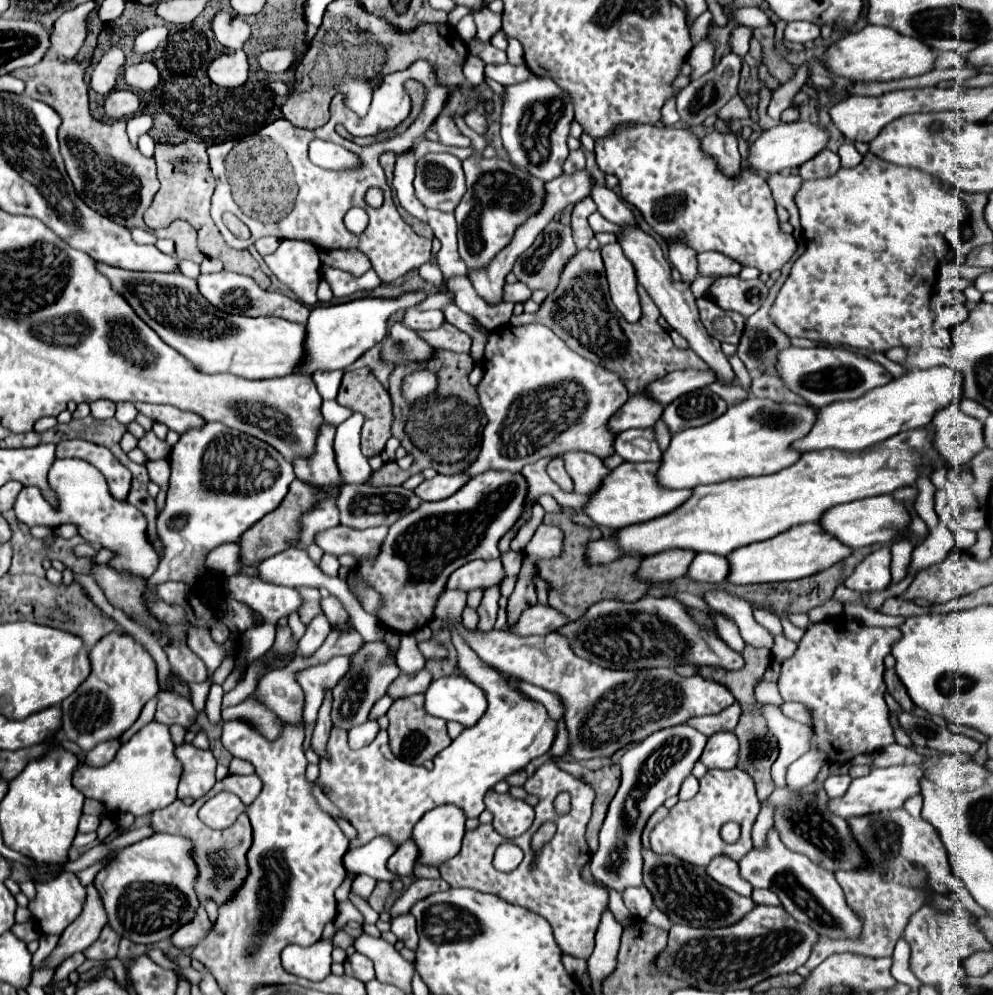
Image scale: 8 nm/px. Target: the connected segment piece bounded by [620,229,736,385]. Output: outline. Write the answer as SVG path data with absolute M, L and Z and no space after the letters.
M622 229L620 245L622 245L624 253L628 255L628 259L636 267L636 279L638 279L638 283L648 291L648 295L652 297L652 301L660 309L662 317L670 323L670 327L674 331L678 331L688 341L690 349L702 361L708 363L708 367L716 373L718 383L732 385L736 381L736 375L734 375L734 371L732 371L732 367L728 363L728 357L720 349L720 341L714 339L712 335L708 335L708 331L704 329L704 325L700 321L700 315L698 315L698 309L696 309L696 303L694 303L696 299L694 299L694 295L690 291L690 284L672 279L672 267L670 267L668 259L664 257L662 247L648 233L644 233L640 229Z

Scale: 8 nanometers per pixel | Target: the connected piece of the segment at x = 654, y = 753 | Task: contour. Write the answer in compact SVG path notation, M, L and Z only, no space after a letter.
M676 725L660 729L646 737L636 749L630 749L622 759L622 785L610 803L604 825L600 829L600 847L592 855L590 871L596 879L622 893L626 887L642 885L640 869L640 835L648 817L670 797L678 795L682 781L692 773L694 763L700 759L706 745L706 735L690 725Z

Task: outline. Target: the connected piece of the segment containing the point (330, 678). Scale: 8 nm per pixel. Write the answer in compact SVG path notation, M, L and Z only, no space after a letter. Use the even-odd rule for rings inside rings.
M334 657L324 665L314 665L296 673L296 681L304 691L304 721L308 725L316 723L324 689L334 687L336 681L340 681L342 669L348 669L348 657Z

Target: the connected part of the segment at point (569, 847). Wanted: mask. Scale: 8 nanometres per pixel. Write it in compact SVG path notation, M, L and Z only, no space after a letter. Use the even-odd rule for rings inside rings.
M554 761L544 763L524 783L524 789L528 793L536 795L540 801L534 807L536 819L534 819L532 827L524 835L512 839L512 843L518 845L524 851L522 863L510 873L496 871L492 867L494 851L496 851L498 845L506 843L508 839L500 837L500 833L496 833L492 825L480 825L478 829L468 831L464 835L460 853L454 855L452 859L444 861L444 865L440 865L440 875L450 887L468 887L468 889L476 889L476 891L482 891L482 893L492 893L492 895L498 895L512 905L520 905L520 907L544 917L552 925L554 939L560 945L562 953L588 959L592 955L592 949L594 949L594 935L596 935L596 929L598 929L598 923L600 923L600 913L608 907L608 893L604 889L600 889L596 885L588 885L580 879L580 867L590 859L588 857L588 845L586 845L586 839L584 839L584 831L586 831L586 823L590 821L590 815L592 815L594 791L592 791L590 785L584 785L584 781L572 777L566 771L560 771L554 765ZM562 791L568 791L570 797L572 797L572 809L564 817L556 815L556 811L552 807L552 801ZM546 821L556 823L556 835L552 837L550 843L544 845L542 853L538 855L536 869L530 871L528 869L528 863L532 861L530 841L532 841L532 835Z

